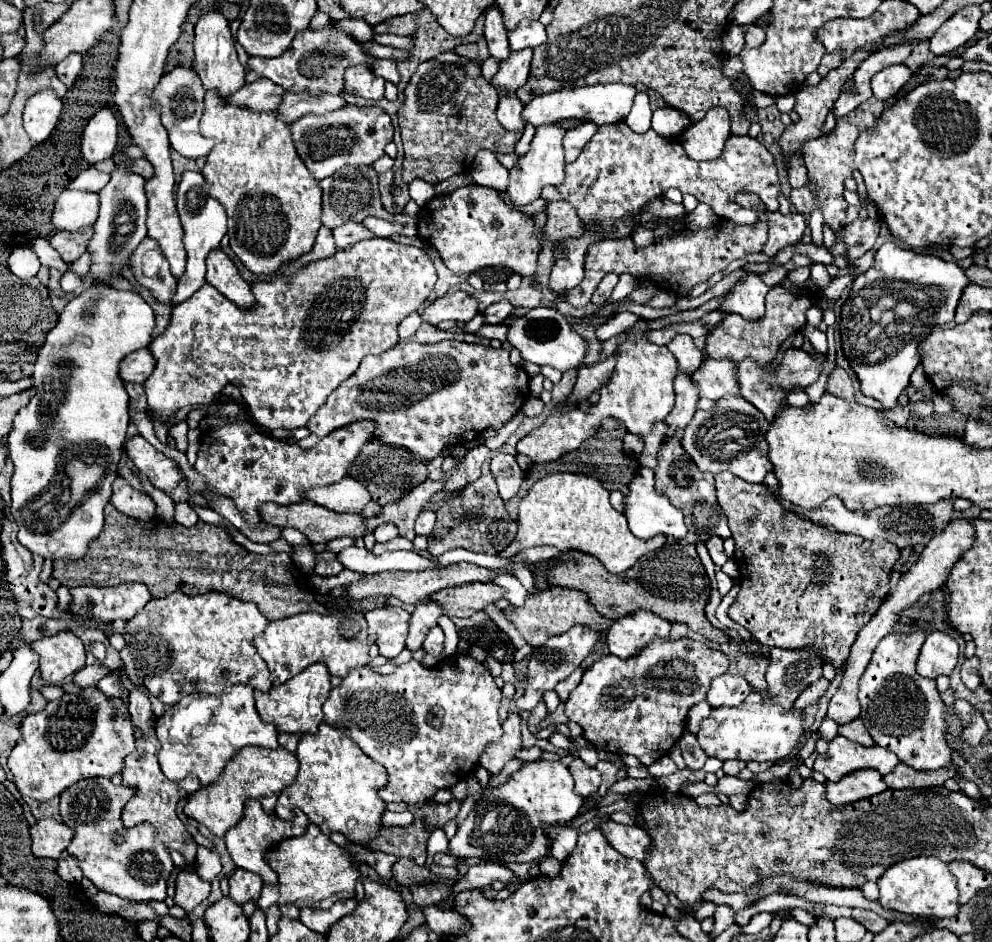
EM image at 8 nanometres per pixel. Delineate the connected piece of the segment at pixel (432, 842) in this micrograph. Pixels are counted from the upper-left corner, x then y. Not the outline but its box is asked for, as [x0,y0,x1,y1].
[426,828,449,864]

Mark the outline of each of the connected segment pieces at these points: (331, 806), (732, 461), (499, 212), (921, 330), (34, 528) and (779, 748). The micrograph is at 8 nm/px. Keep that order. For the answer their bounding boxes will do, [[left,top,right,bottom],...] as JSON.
[[275,722,387,842],[681,396,773,482],[417,184,543,278],[841,242,969,410],[7,286,155,560],[697,702,805,762]]

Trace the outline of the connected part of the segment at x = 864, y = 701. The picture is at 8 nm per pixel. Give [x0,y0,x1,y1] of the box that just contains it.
[859,608,951,770]

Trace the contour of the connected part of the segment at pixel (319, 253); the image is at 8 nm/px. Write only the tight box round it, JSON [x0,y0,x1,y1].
[285,226,337,276]

